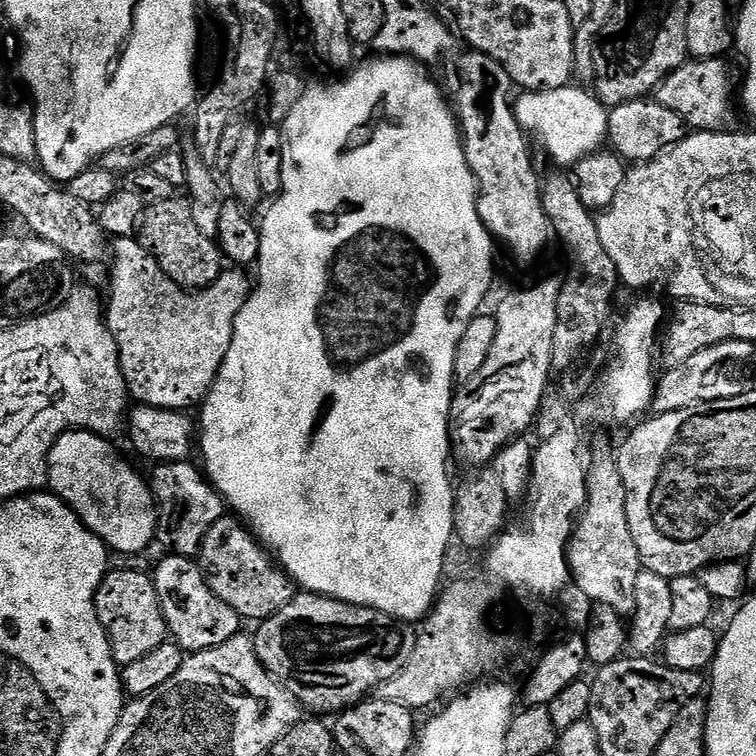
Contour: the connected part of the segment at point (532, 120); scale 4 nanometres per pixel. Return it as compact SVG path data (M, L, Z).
M580 86L546 88L542 92L525 91L514 100L516 121L529 137L540 136L556 166L575 166L584 157L601 151L608 138L609 109L591 91L583 92L576 87Z

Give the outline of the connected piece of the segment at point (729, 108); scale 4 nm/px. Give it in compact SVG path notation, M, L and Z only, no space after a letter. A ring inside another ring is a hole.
M689 59L678 70L674 70L660 83L654 98L666 110L674 110L684 119L689 129L698 132L718 132L727 129L736 120L736 108L732 105L732 72L727 59Z

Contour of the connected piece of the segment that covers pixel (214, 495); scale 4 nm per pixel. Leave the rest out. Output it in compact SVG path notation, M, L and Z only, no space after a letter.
M188 460L169 464L157 463L150 475L152 497L156 499L156 540L173 556L195 557L200 551L210 526L225 515L224 497L199 467Z

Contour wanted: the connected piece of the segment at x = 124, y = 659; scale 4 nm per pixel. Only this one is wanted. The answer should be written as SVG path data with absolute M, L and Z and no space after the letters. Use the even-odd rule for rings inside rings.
M128 568L109 571L96 591L96 613L108 631L108 641L117 665L125 666L146 658L169 639L168 627L158 602L153 577Z

